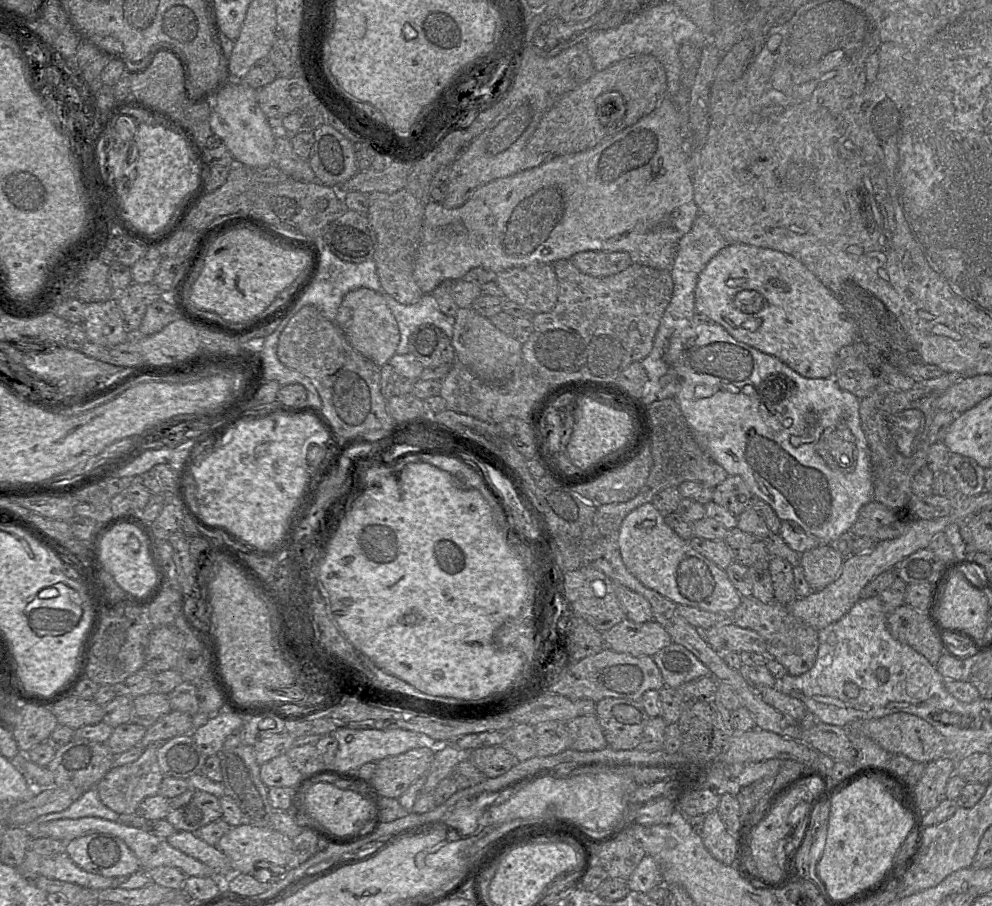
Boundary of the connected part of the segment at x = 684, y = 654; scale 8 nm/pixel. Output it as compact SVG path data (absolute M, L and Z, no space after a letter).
M672 642L653 655L665 686L672 689L691 680L710 675L709 669L682 645Z

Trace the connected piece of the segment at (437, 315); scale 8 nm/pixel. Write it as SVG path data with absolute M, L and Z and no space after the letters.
M384 292L383 297L399 328L400 342L396 349L397 354L409 353L409 337L421 324L433 324L452 338L455 317L443 314L430 293L423 294L415 304L401 304Z

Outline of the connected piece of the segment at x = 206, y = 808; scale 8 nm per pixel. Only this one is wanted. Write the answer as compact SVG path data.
M196 788L169 799L166 819L179 831L195 832L206 824L222 818L220 798Z

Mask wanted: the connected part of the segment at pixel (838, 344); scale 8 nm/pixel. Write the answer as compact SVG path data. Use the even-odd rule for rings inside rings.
M727 244L699 273L694 291L700 316L721 325L734 339L773 355L806 378L834 378L840 350L858 338L858 327L835 295L798 259L748 244Z

